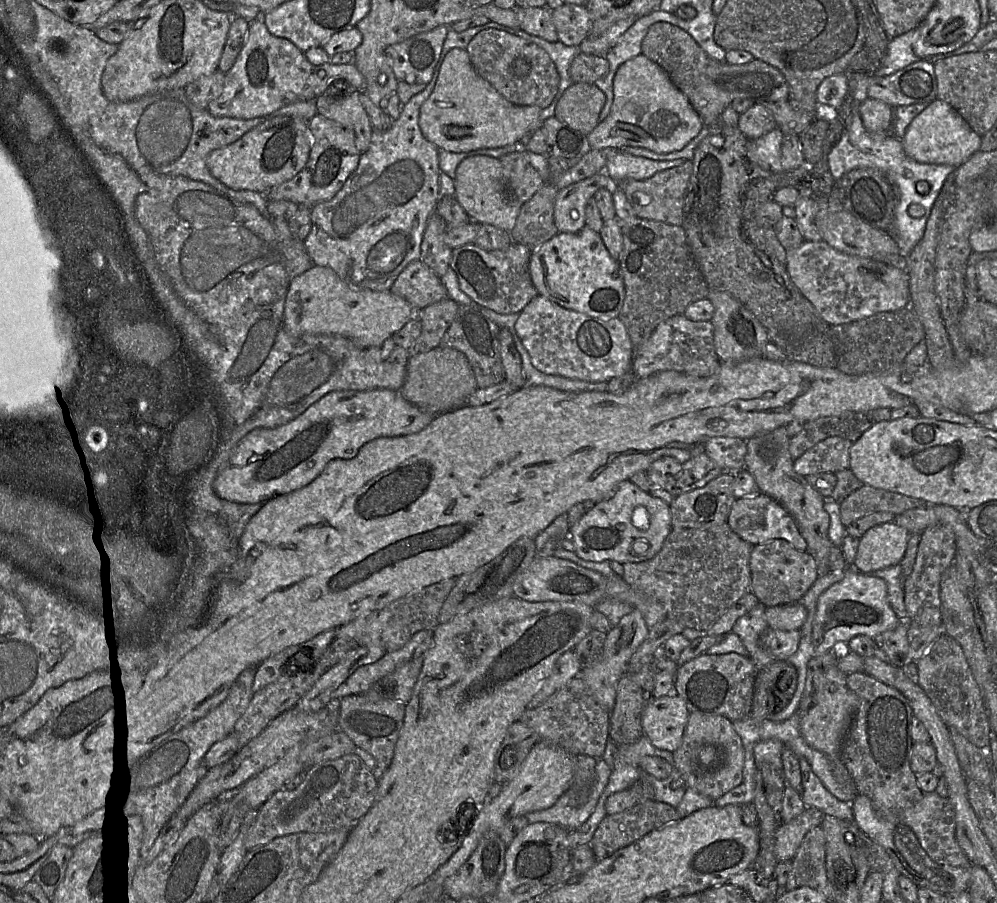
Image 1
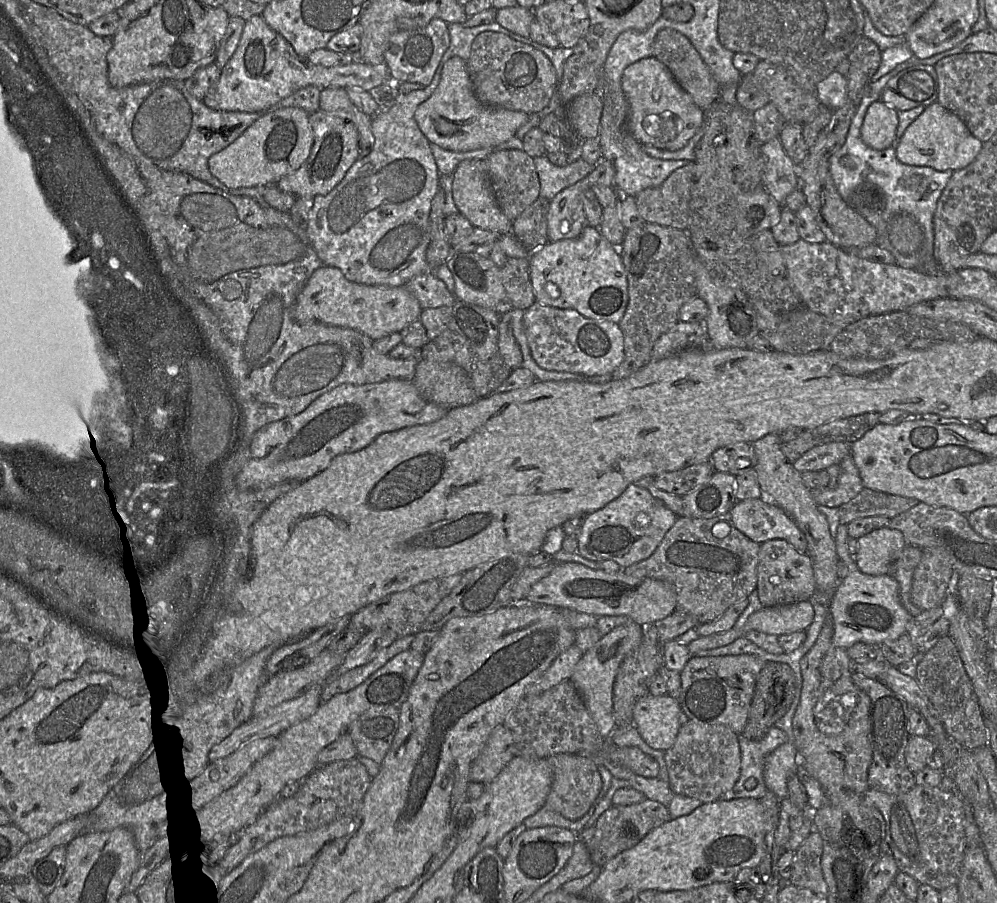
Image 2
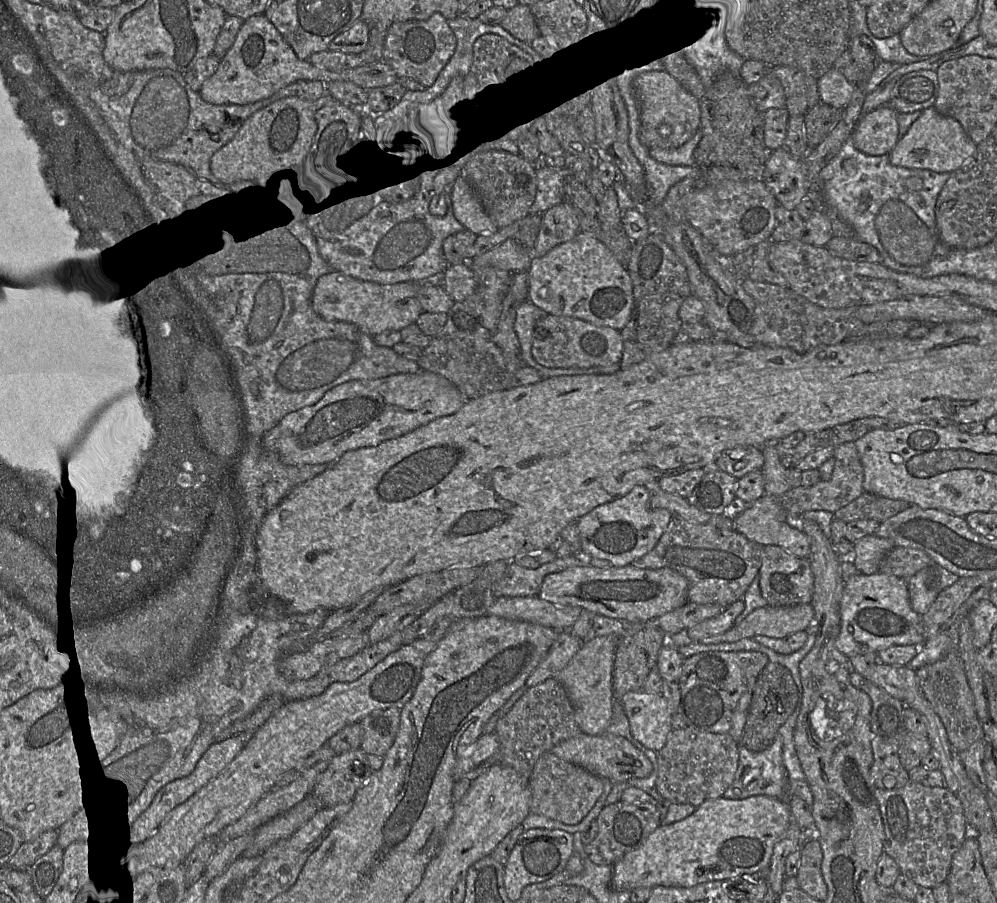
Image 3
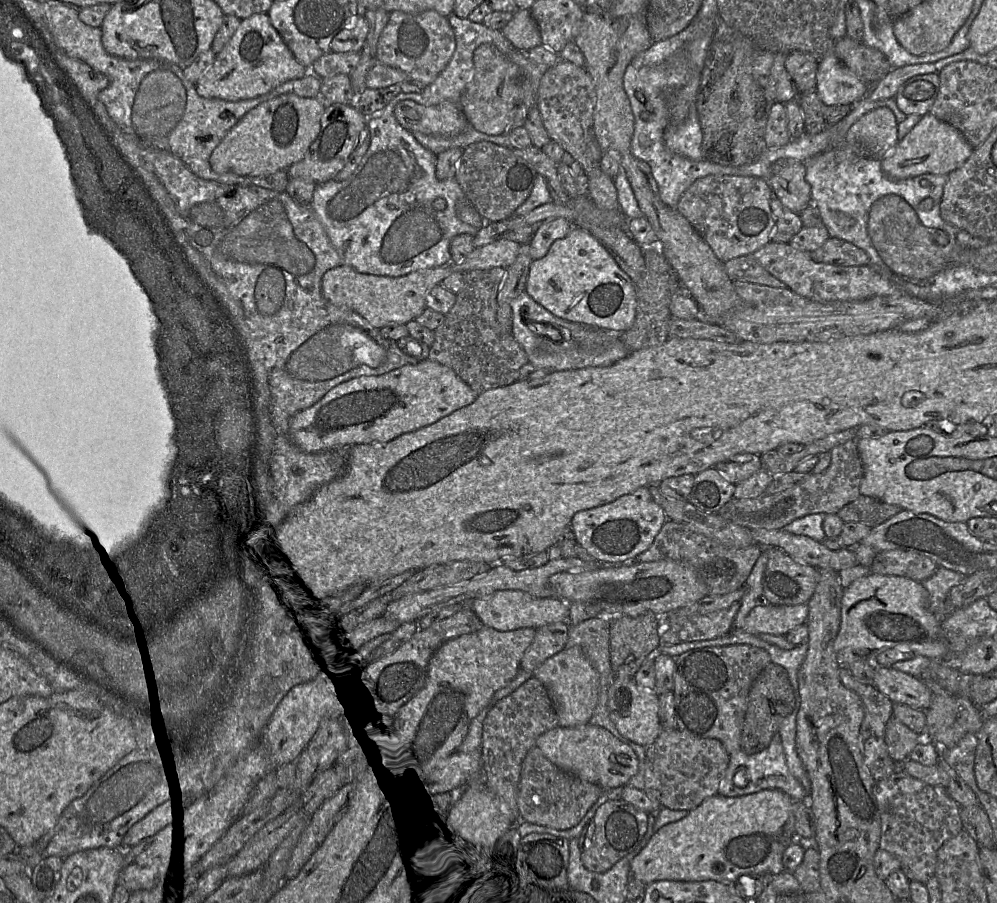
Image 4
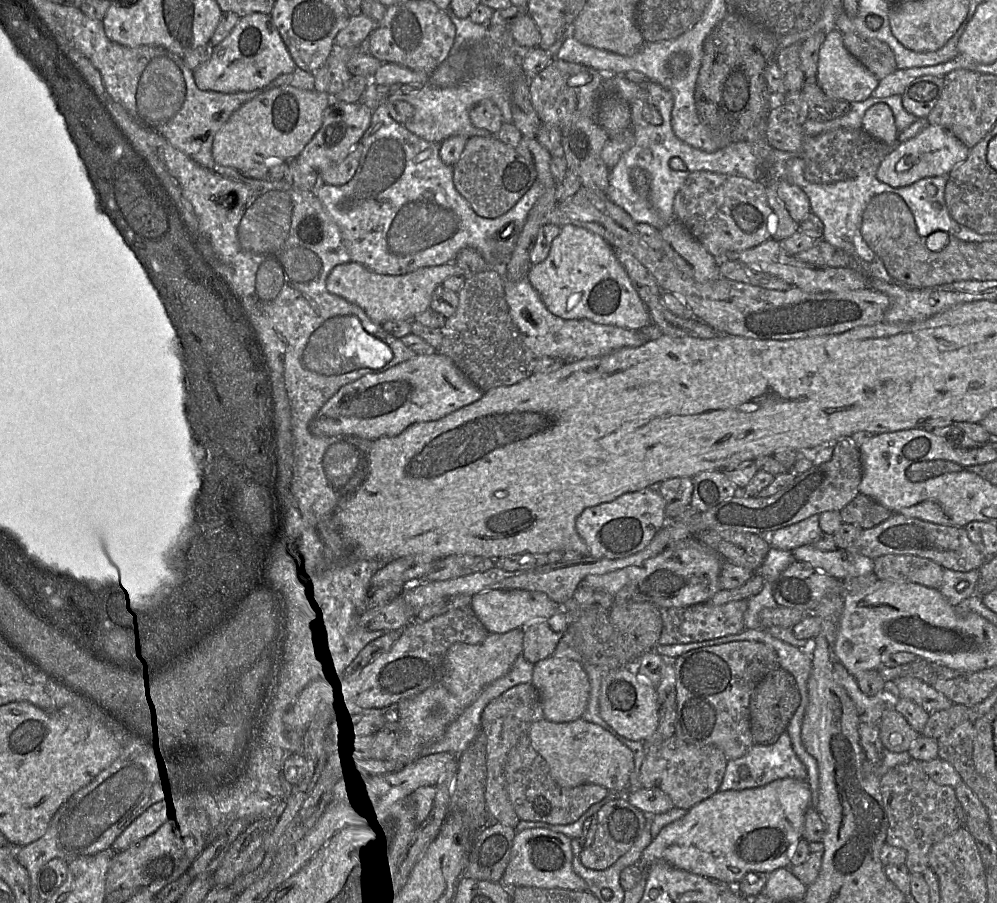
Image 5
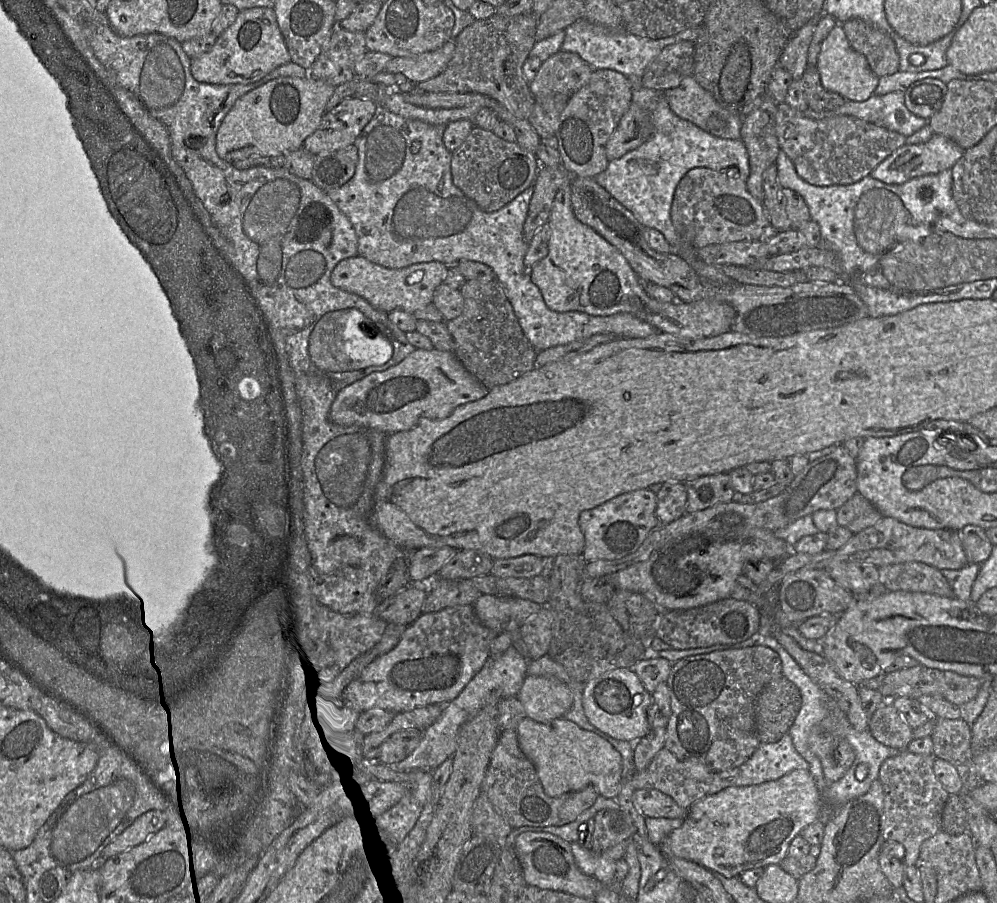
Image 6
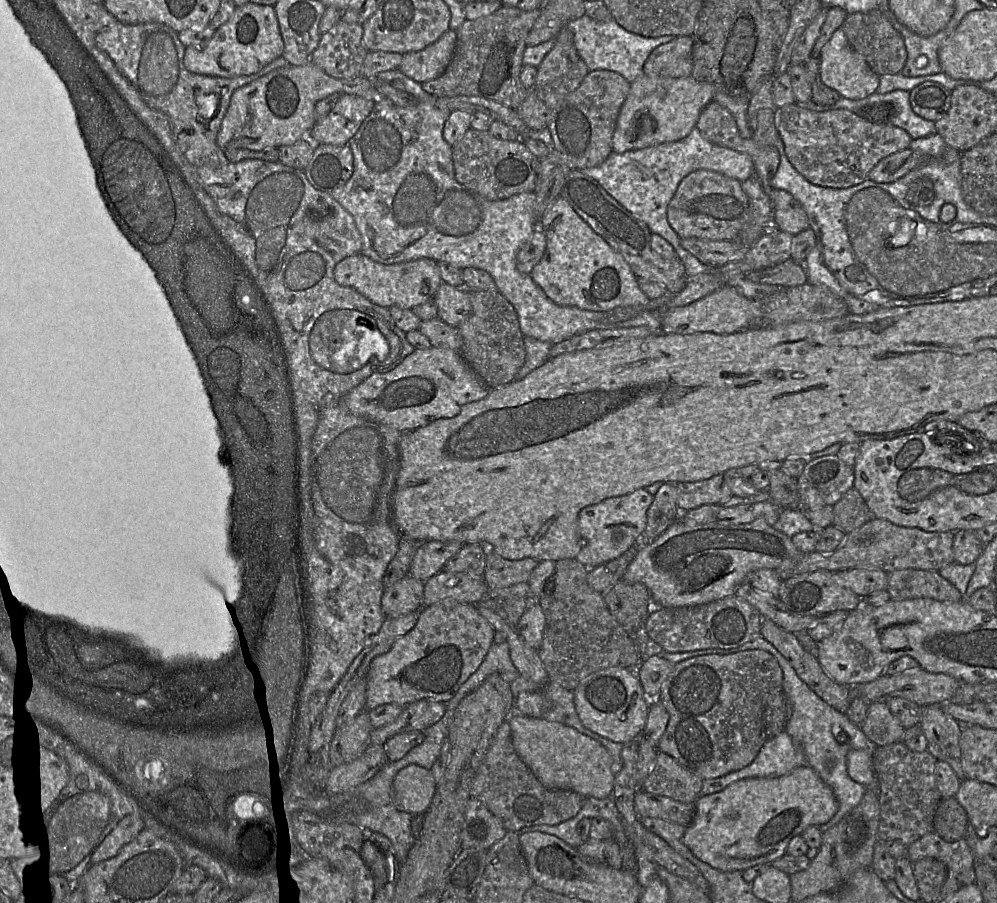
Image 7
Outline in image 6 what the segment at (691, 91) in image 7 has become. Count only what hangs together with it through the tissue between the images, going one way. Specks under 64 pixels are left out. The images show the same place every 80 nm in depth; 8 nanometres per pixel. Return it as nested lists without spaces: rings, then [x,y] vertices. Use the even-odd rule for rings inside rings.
[[[632,101],[606,144],[608,161],[618,159],[638,148],[650,139],[653,133],[651,112]]]

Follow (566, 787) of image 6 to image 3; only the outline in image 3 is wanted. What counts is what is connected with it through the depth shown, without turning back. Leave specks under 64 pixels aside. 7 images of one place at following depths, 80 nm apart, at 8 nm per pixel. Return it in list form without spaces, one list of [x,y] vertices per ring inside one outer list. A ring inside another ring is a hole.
[[[581,733],[560,742],[550,752],[567,762],[583,767],[602,779],[609,779],[613,783],[627,783],[633,778],[646,778],[653,771],[651,761],[642,751],[625,738],[610,733],[598,736]]]

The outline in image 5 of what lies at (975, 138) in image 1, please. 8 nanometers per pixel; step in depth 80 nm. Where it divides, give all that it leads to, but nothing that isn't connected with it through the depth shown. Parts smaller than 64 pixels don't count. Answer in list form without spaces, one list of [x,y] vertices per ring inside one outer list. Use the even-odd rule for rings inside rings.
[[[928,124],[915,137],[893,146],[891,152],[880,163],[876,177],[894,188],[908,186],[925,177],[947,175],[966,160],[969,151],[970,148],[944,127]]]

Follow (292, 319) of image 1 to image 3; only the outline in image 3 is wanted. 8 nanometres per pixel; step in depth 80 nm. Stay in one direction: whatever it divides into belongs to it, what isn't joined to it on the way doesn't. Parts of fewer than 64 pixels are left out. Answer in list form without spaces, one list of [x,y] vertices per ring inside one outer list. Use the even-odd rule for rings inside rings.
[[[332,270],[318,279],[312,294],[312,307],[325,320],[352,323],[370,336],[376,336],[385,330],[401,331],[415,323],[423,312],[418,300],[419,284],[420,282],[380,284]]]

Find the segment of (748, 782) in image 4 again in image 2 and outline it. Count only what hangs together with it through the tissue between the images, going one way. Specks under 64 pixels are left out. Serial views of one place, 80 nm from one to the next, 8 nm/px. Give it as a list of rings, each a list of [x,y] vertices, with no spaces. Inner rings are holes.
[[[772,726],[760,740],[750,740],[742,734],[738,735],[741,753],[741,771],[738,781],[733,788],[721,795],[721,800],[739,798],[760,799],[767,792],[763,770],[766,757],[778,746],[789,741],[788,735],[780,728]],[[748,778],[756,779],[756,786],[747,790],[744,786]]]

